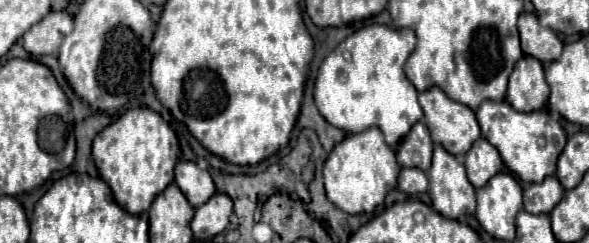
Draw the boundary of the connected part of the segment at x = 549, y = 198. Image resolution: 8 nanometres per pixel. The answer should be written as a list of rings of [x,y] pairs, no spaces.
[[[548,176],[540,184],[528,184],[524,190],[524,210],[530,214],[548,214],[560,202],[564,188],[556,176]]]

